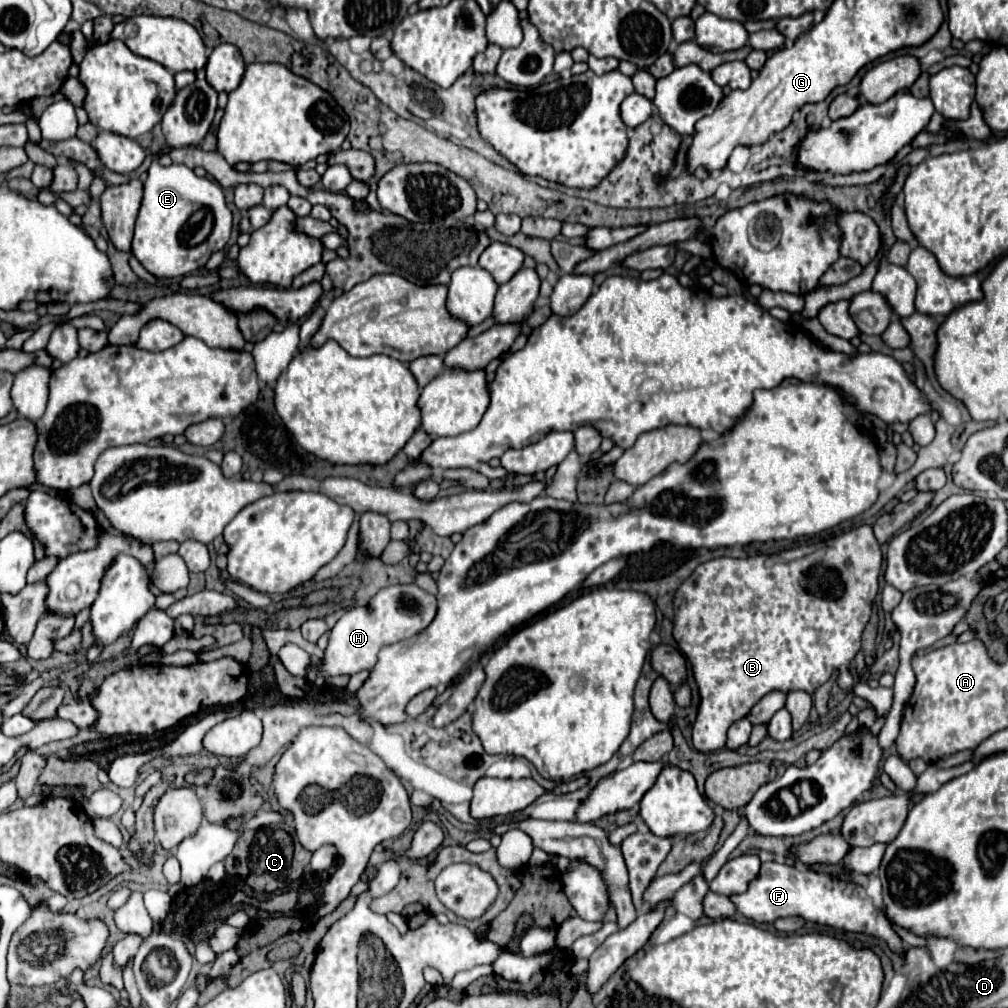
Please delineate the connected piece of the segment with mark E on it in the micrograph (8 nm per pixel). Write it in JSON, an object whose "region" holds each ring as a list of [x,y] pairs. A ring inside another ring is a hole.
{"region":[[[168,150],[153,154],[132,241],[132,255],[160,279],[184,277],[204,267],[212,253],[226,247],[232,233],[232,213],[226,207],[222,187],[216,181],[198,177],[186,165],[172,163],[170,167],[162,167],[159,158]]]}

